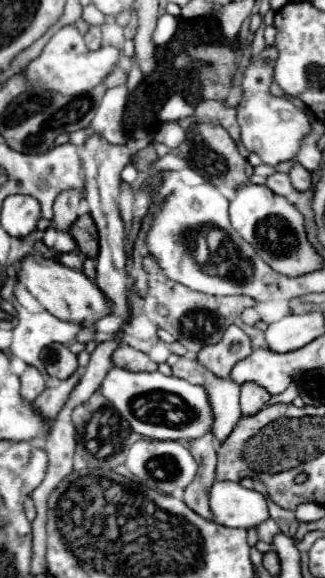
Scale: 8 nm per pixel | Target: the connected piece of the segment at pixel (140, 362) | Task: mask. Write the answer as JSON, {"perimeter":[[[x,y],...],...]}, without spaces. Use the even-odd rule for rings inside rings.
{"perimeter":[[[120,343],[118,349],[114,351],[112,365],[128,369],[128,371],[156,371],[158,369],[158,365],[146,353],[138,351],[126,343]]]}

